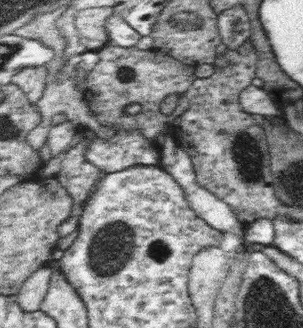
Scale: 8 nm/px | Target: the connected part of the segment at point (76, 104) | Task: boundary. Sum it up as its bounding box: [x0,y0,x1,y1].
[29,76,117,152]

